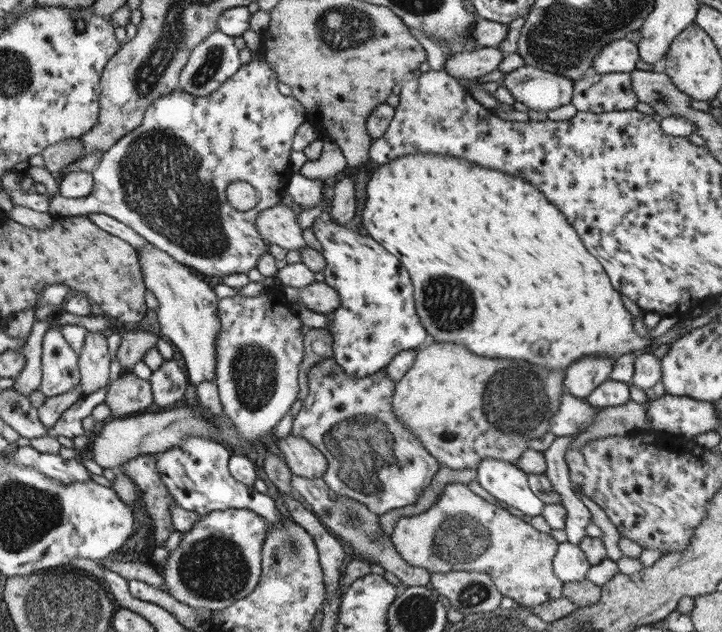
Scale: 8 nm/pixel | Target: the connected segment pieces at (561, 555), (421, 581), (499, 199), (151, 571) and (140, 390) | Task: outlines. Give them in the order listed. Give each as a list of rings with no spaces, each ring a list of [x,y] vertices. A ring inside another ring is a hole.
[[[570,541],[558,544],[553,558],[553,569],[564,584],[586,579],[590,567],[591,564],[578,545]]]
[[[293,475],[291,485],[301,501],[326,525],[332,535],[344,546],[348,546],[346,548],[352,552],[353,556],[368,559],[372,564],[383,566],[388,572],[392,572],[401,580],[402,586],[411,587],[428,584],[431,579],[431,572],[422,567],[412,566],[401,557],[401,554],[393,545],[391,535],[386,535],[379,525],[380,514],[374,514],[361,502],[332,492],[322,477],[309,479]]]
[[[432,153],[407,154],[391,160],[388,164],[380,165],[370,175],[366,187],[366,202],[360,218],[366,234],[379,242],[388,253],[400,259],[400,263],[409,273],[420,323],[435,341],[461,344],[481,357],[516,358],[518,361],[539,364],[549,369],[563,370],[582,357],[608,355],[616,359],[627,352],[644,350],[651,344],[651,340],[642,339],[634,331],[634,317],[626,310],[621,295],[612,287],[604,268],[588,252],[580,235],[568,222],[565,214],[562,214],[545,197],[545,194],[540,192],[540,189],[522,177],[513,177],[511,174],[485,169],[463,158]]]
[[[112,556],[103,558],[100,562],[106,569],[116,572],[127,581],[133,579],[140,580],[152,587],[157,587],[162,591],[170,593],[165,579],[155,570],[154,564],[153,566],[148,566],[148,564],[143,562],[120,561],[118,558],[112,558]]]
[[[125,372],[110,383],[104,402],[110,406],[112,419],[146,412],[153,403],[151,382]]]

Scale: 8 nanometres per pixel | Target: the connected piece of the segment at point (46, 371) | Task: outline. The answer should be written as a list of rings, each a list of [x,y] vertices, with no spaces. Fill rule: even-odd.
[[[46,327],[42,341],[42,381],[39,390],[48,398],[73,390],[81,380],[77,352],[66,342],[60,328]]]

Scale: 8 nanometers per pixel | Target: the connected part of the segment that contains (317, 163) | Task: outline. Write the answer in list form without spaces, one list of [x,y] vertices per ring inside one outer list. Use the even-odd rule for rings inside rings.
[[[332,140],[323,141],[323,149],[319,159],[306,161],[298,174],[306,178],[327,179],[349,166],[341,148]]]

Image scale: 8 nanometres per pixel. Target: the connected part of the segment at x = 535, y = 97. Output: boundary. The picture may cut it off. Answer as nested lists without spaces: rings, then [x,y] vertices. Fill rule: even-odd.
[[[527,65],[504,73],[504,79],[501,82],[501,86],[508,88],[516,101],[526,104],[528,108],[537,110],[537,112],[547,113],[550,110],[556,110],[556,108],[564,106],[564,104],[571,103],[574,94],[573,84],[574,81],[570,78]]]

